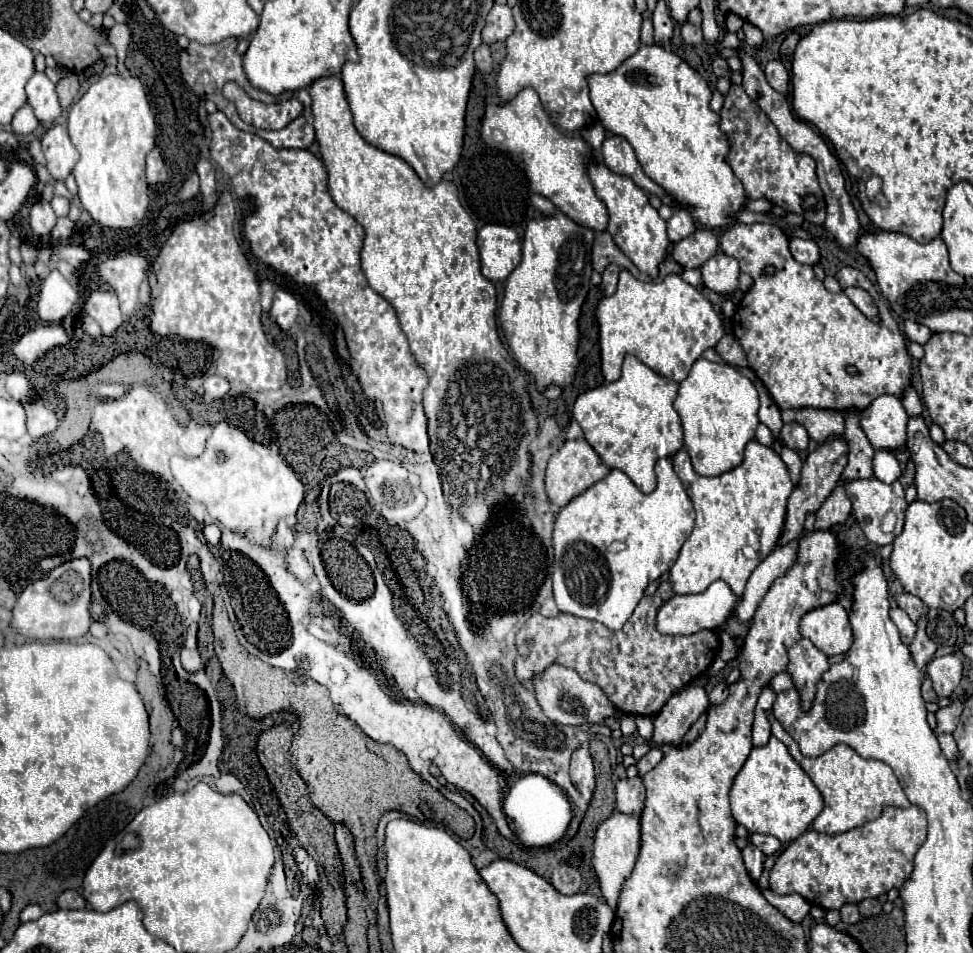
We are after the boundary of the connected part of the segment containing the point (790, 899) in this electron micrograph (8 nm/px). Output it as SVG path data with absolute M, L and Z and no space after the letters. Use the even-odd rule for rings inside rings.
M761 890L765 900L775 906L781 914L785 914L791 922L801 922L807 914L809 914L809 908L811 904L801 898L799 894L787 894L787 896L779 896L779 894L773 894L771 890Z

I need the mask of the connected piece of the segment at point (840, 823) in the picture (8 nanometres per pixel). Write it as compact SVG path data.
M771 716L773 722L773 736L777 736L791 752L795 762L807 772L807 776L813 780L817 790L823 794L825 808L823 812L815 818L813 830L825 832L825 834L841 834L847 832L855 826L861 826L873 818L877 818L883 810L883 806L909 806L911 802L907 800L899 780L895 778L893 770L879 760L867 760L861 758L853 748L847 744L837 744L819 758L807 758L801 754L799 744L783 730L783 726Z

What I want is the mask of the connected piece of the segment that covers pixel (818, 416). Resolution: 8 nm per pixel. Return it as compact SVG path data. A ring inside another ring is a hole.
M809 408L809 410L789 410L783 412L785 422L799 422L803 424L809 432L811 432L811 440L815 442L825 442L825 440L833 440L833 436L843 436L845 432L845 416L837 410L817 410L817 408Z

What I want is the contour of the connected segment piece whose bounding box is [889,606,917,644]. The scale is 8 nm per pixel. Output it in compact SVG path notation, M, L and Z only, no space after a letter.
M893 606L893 608L889 610L889 616L891 616L893 624L895 624L895 626L899 628L899 632L901 632L901 642L903 642L903 644L911 644L911 640L913 640L913 636L915 636L915 630L917 630L915 622L905 614L905 610L901 610L901 608L897 608L897 606Z

